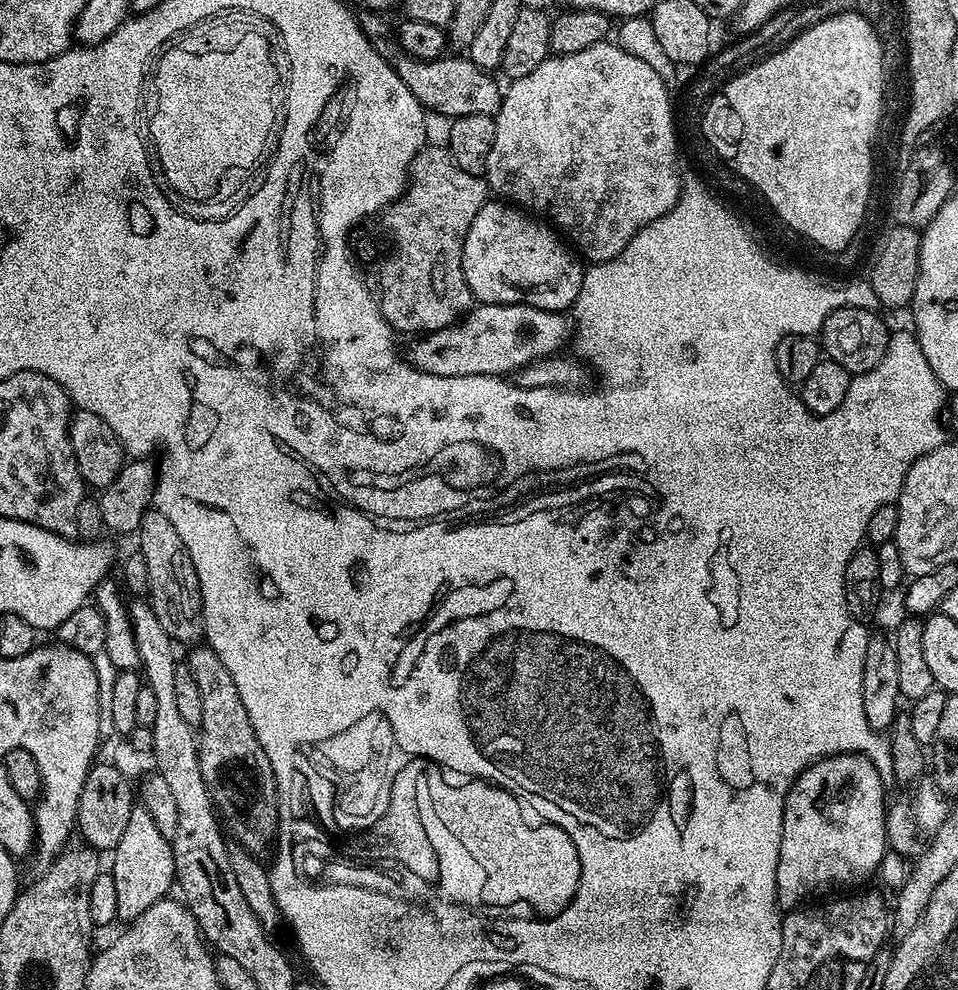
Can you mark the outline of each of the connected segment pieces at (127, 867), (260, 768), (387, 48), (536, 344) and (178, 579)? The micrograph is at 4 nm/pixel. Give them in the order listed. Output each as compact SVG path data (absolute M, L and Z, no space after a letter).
M143 806L133 807L130 822L126 822L126 830L111 853L110 871L114 878L116 897L118 897L118 917L121 921L131 922L138 919L154 902L165 899L168 891L173 891L176 879L174 854L172 845L158 830L154 818Z
M196 646L189 652L192 653L186 667L194 674L194 682L198 682L202 694L202 722L198 725L202 782L206 782L223 831L254 857L263 857L263 852L278 840L282 811L270 758L266 758L266 750L262 750L262 742L258 742L258 734L250 726L250 714L242 706L238 686L234 686L230 670L222 666L222 658L207 646Z
M364 10L361 13L358 16L360 29L364 31L374 50L378 50L381 59L394 61L398 78L406 82L410 94L414 94L414 98L418 98L418 102L429 113L437 112L440 116L448 116L447 118L466 114L486 114L495 117L500 109L502 88L496 85L496 80L492 77L495 75L491 71L474 66L474 62L463 55L460 57L448 54L438 60L419 60L407 54L400 54L395 60L398 40L394 35L394 28L380 17L383 15L379 11Z
M477 303L468 315L442 330L423 333L406 352L408 363L426 374L507 377L535 360L555 356L570 340L570 320L563 312L547 312L529 304Z
M149 510L142 518L138 539L140 539L138 555L146 558L148 575L146 599L158 617L158 623L177 645L195 645L204 634L204 615L198 574L194 574L194 562L190 562L186 542L182 542L178 530L174 530L174 522L166 519L166 514L155 510Z

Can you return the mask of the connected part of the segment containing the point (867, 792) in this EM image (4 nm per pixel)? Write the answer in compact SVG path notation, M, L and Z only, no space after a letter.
M859 751L827 755L817 760L792 784L786 798L782 818L782 846L778 854L778 874L776 875L776 903L781 909L799 908L807 896L815 894L819 888L831 884L860 884L868 880L880 868L884 852L888 848L886 830L886 785L881 769L875 759L867 760L859 756Z

